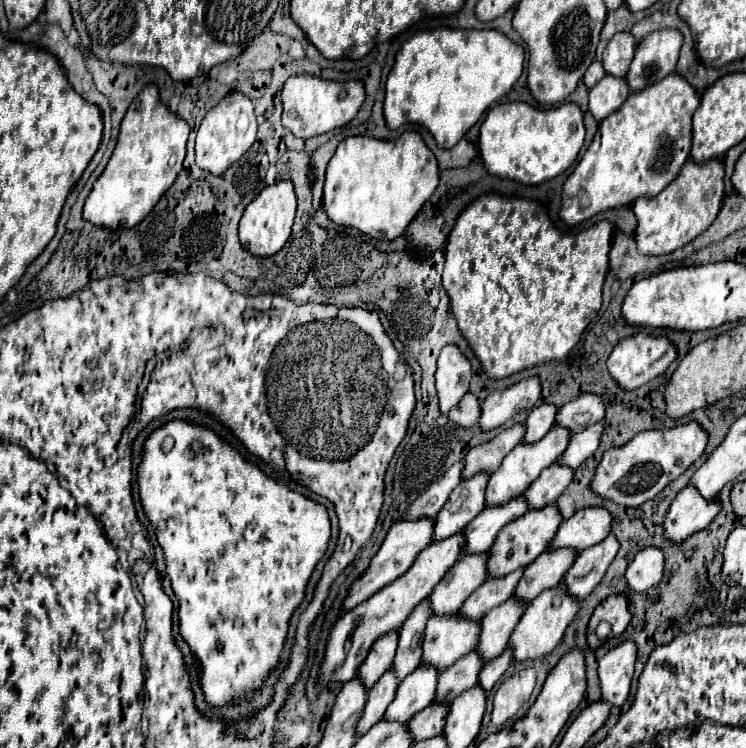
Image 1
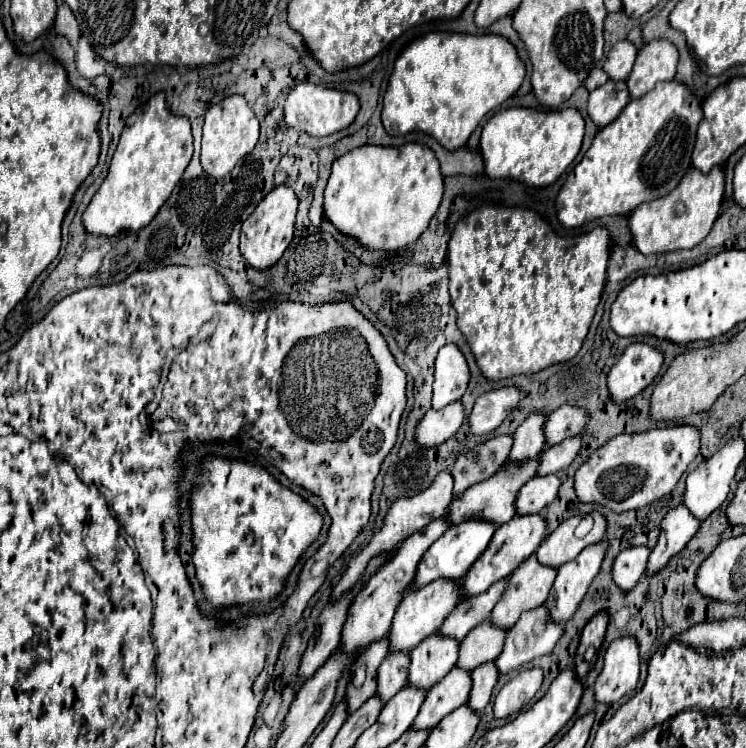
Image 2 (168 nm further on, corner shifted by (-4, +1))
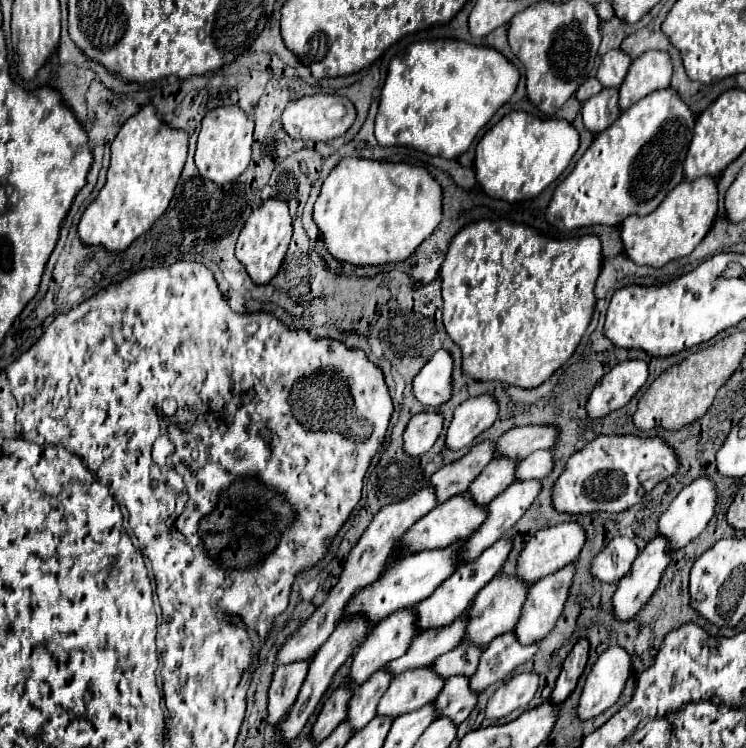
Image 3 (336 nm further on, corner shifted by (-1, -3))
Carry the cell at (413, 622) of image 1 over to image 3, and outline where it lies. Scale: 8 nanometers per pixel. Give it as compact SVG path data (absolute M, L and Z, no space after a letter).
M384 669L376 671L364 685L356 687L352 691L352 697L348 701L348 723L352 731L360 731L366 723L370 723L376 717L376 703L380 701L380 695L388 689L390 675L386 675Z

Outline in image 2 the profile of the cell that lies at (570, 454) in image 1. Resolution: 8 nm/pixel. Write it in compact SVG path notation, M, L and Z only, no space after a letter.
M573 435L563 443L545 447L541 453L539 473L549 475L549 473L557 473L557 471L569 467L581 449L581 443L583 443L583 435Z

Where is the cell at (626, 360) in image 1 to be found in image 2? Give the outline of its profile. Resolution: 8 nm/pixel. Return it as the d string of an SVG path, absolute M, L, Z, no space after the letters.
M633 343L611 367L607 377L609 393L615 401L627 401L641 393L647 385L653 383L661 371L665 355L645 343Z

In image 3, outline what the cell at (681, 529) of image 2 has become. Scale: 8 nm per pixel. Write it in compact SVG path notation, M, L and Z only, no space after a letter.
M660 537L652 539L652 541L646 545L646 549L644 549L644 551L636 557L636 561L632 563L630 573L618 581L618 589L616 589L616 593L612 595L612 613L614 613L614 617L616 617L618 621L630 621L630 619L646 605L646 601L650 599L650 595L652 595L654 589L658 587L660 577L662 577L664 569L668 567L668 563L670 563L670 553L666 553L666 543L664 543L664 539L660 539Z

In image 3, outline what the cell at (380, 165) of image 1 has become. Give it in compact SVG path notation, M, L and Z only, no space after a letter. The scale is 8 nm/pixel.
M342 159L326 177L314 205L314 223L330 255L362 267L408 259L432 235L440 215L442 191L424 167L368 159Z

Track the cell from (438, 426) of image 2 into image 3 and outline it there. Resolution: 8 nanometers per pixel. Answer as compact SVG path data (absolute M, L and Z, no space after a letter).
M424 411L424 413L414 415L408 421L404 435L402 435L404 453L422 455L424 451L428 451L434 445L440 431L442 431L442 415L440 413Z

